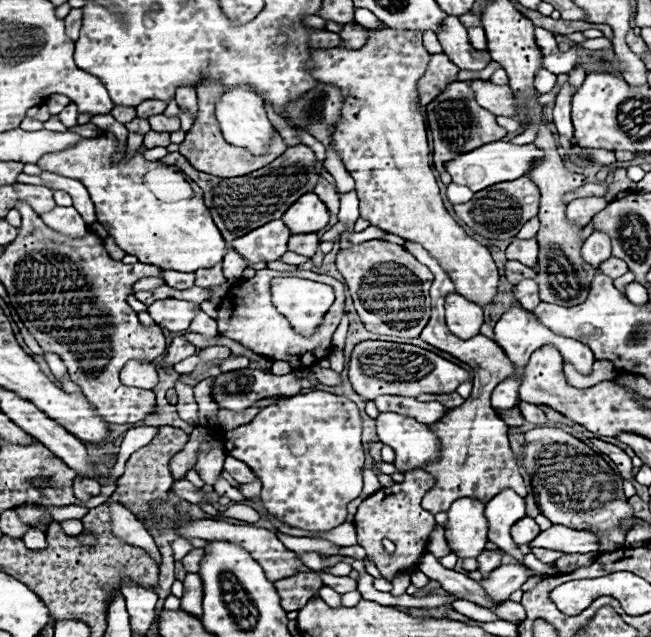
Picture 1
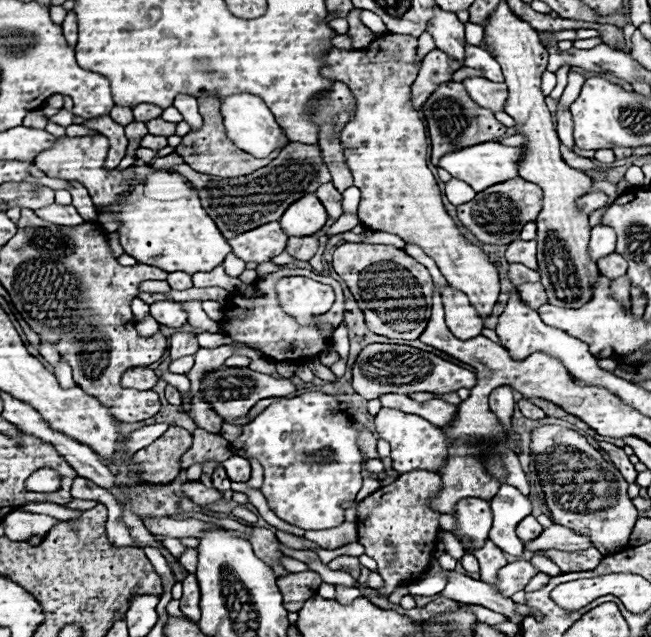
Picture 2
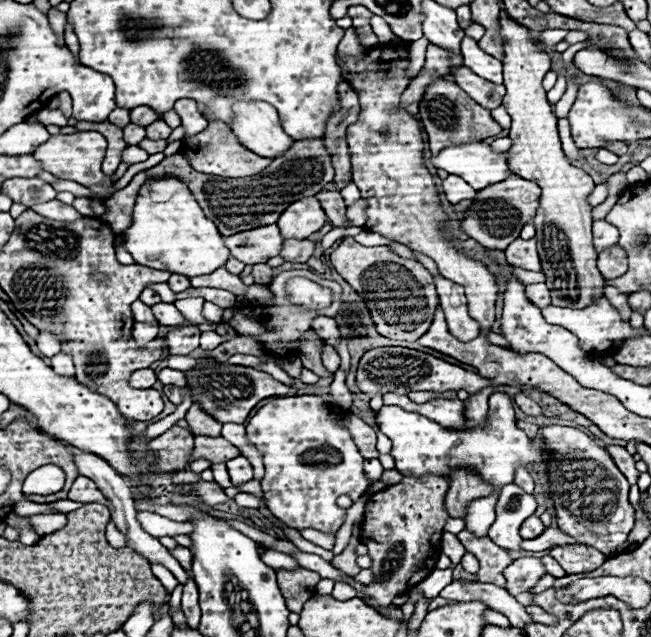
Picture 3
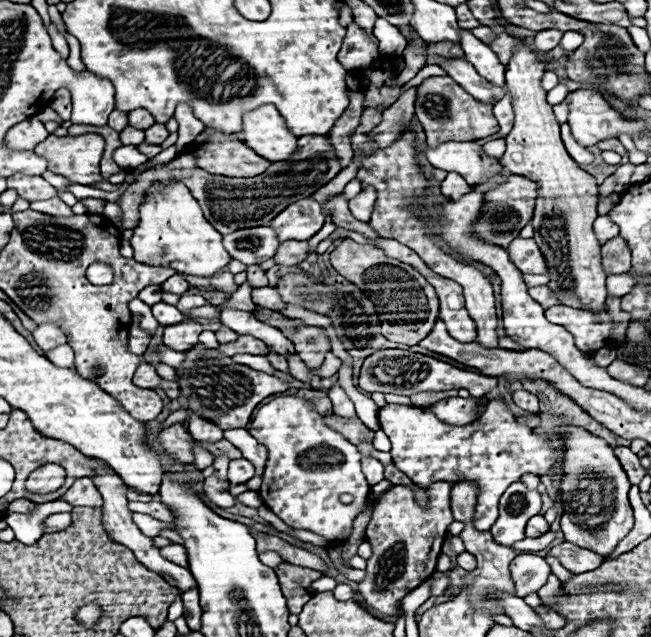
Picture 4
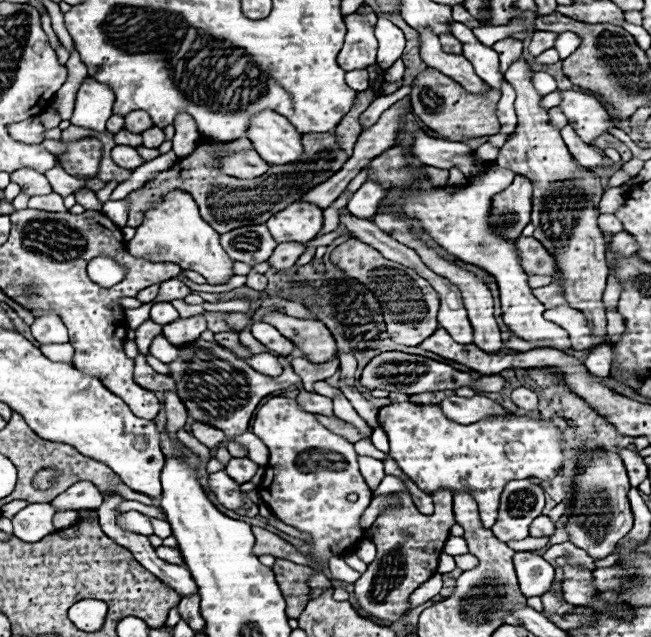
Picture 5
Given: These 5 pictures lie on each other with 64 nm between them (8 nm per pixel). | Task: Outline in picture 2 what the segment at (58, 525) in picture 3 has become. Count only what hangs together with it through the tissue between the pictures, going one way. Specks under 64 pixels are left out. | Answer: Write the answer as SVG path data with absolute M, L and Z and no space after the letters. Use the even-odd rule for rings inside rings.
M18 509L7 514L1 524L5 536L12 541L25 541L31 535L45 536L58 519L44 514L22 512Z

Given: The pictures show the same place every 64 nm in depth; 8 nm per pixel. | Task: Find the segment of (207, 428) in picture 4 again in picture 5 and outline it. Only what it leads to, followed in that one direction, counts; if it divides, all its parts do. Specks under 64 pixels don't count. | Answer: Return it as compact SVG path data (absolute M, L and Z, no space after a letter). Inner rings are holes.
M192 424L192 434L210 450L214 450L226 438L224 432L218 432L218 428L206 428L206 424Z

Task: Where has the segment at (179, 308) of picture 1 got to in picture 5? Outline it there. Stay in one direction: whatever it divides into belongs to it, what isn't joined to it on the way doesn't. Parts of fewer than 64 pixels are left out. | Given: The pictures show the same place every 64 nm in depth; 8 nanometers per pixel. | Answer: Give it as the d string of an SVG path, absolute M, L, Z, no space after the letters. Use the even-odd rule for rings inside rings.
M154 302L152 310L150 310L150 318L162 326L162 324L170 324L170 322L178 320L180 316L170 302Z

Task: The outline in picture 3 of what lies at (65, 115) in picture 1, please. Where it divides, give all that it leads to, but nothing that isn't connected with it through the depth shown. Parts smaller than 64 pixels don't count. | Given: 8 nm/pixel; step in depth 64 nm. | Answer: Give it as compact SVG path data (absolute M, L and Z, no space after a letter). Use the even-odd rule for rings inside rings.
M48 108L38 112L38 120L46 126L48 124L56 124L56 126L66 126L68 124L68 118L60 110L48 110Z

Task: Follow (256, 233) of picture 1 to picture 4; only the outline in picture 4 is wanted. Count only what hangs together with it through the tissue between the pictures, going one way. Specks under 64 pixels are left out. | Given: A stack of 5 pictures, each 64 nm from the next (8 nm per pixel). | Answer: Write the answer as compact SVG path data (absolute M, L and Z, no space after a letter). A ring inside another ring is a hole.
M256 226L236 230L224 236L224 248L234 260L244 262L246 266L262 264L268 258L274 258L278 250L278 238L270 226Z

